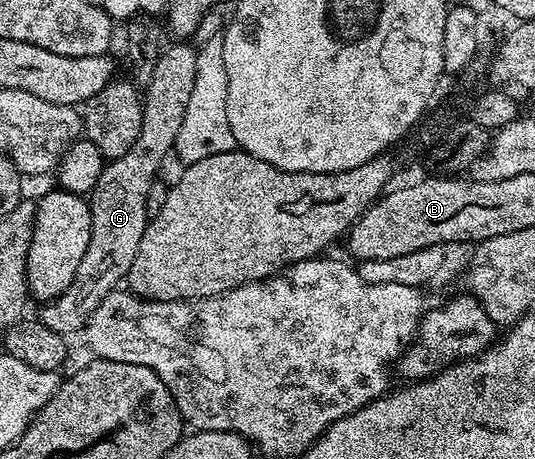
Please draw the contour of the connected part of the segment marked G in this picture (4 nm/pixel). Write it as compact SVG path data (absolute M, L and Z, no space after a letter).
M185 41L170 42L162 51L159 61L155 61L155 73L151 73L151 81L143 89L141 105L143 121L139 129L139 137L135 145L127 149L127 153L106 162L95 189L88 196L91 209L91 241L87 245L87 253L83 253L83 261L79 261L79 269L71 286L57 299L48 300L42 306L45 308L39 312L41 323L47 325L47 329L55 329L55 333L72 337L76 331L77 334L84 332L85 325L89 322L89 314L99 309L103 297L107 297L122 286L131 269L131 261L135 261L135 253L139 253L139 241L143 241L145 226L150 220L147 213L147 193L151 193L155 180L160 176L157 174L160 173L165 158L171 155L177 146L179 129L183 125L183 113L187 113L187 101L191 101L191 89L195 89L198 48L189 46L193 45Z

